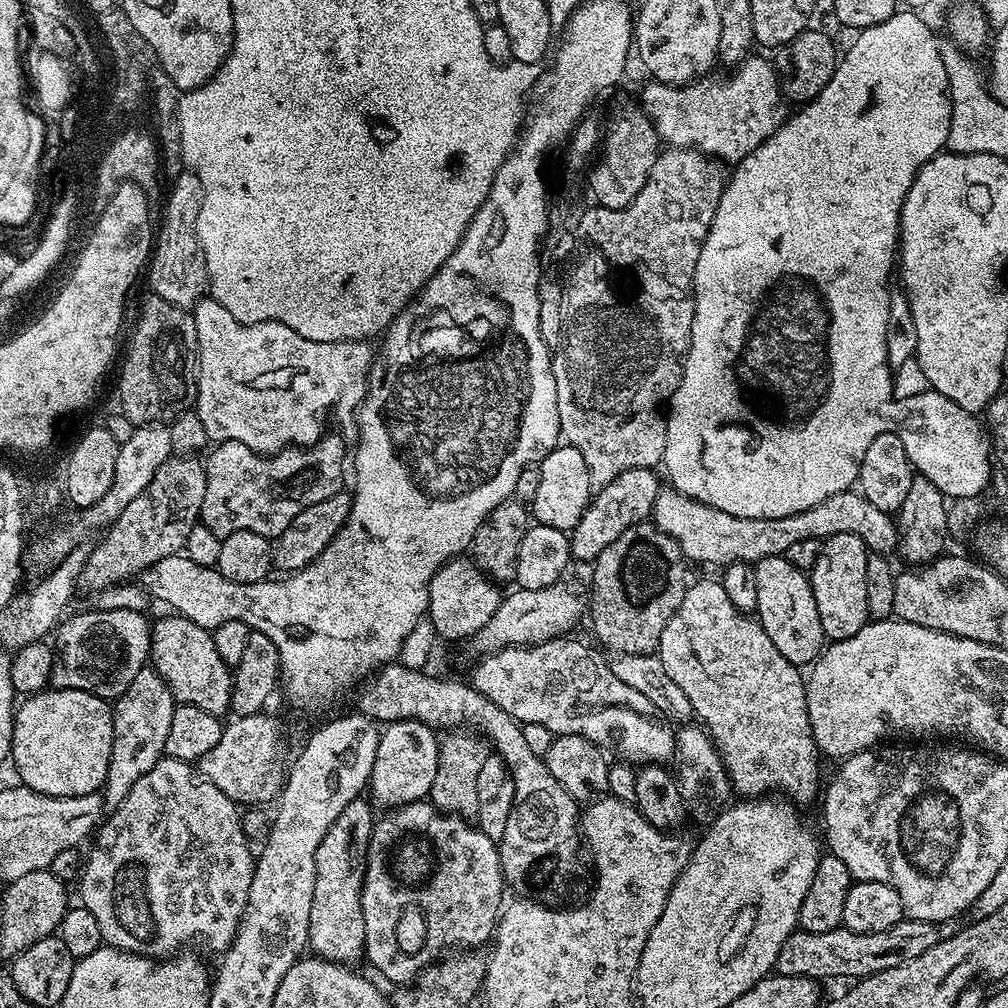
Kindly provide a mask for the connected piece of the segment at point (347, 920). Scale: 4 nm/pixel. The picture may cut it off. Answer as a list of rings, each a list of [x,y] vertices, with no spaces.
[[[357,798],[334,818],[334,826],[326,830],[326,838],[316,851],[316,877],[314,878],[314,902],[310,902],[310,930],[308,931],[308,948],[317,957],[325,960],[334,960],[338,964],[355,965],[355,960],[363,961],[366,953],[364,951],[364,915],[362,914],[362,902],[360,895],[364,889],[364,867],[368,864],[368,842],[372,839],[374,827],[373,805],[367,799]]]

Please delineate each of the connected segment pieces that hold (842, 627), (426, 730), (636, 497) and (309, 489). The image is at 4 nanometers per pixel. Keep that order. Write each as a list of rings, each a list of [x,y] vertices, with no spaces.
[[[834,534],[820,545],[818,562],[810,573],[814,602],[818,606],[818,618],[822,618],[822,630],[829,641],[845,640],[864,624],[869,623],[866,598],[866,568],[869,558],[866,542],[858,534]]]
[[[417,720],[393,721],[385,728],[381,731],[368,790],[372,792],[371,799],[377,807],[394,810],[427,797],[437,774],[440,740],[433,729]]]
[[[635,468],[626,470],[622,474],[611,477],[604,489],[597,491],[588,501],[588,508],[582,514],[578,526],[574,526],[570,533],[570,556],[573,561],[588,560],[595,562],[627,528],[635,524],[643,524],[651,517],[652,507],[658,498],[662,481],[656,477],[657,473],[651,468]]]
[[[327,436],[317,440],[307,450],[300,450],[304,452],[295,452],[295,447],[289,446],[275,455],[255,452],[250,446],[233,440],[217,443],[207,453],[208,460],[203,461],[206,498],[200,511],[202,523],[219,538],[234,534],[238,530],[250,530],[254,534],[269,538],[283,534],[290,522],[294,522],[294,518],[302,514],[302,510],[306,510],[306,506],[314,506],[314,502],[322,502],[345,487],[344,444],[336,436]]]

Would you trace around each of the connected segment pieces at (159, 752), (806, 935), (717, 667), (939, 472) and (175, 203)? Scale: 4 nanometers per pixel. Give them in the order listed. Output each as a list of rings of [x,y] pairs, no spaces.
[[[146,666],[138,674],[134,674],[134,682],[130,682],[130,686],[126,686],[126,690],[114,701],[114,711],[112,713],[112,729],[114,730],[114,738],[112,739],[112,749],[110,750],[110,760],[114,760],[114,764],[122,766],[124,768],[124,776],[134,776],[134,772],[140,772],[140,770],[134,770],[136,766],[140,768],[142,764],[142,770],[147,772],[153,768],[153,766],[162,759],[164,756],[164,747],[166,746],[166,734],[170,734],[170,718],[172,717],[172,709],[174,707],[174,701],[172,698],[172,691],[168,688],[168,683],[162,679],[162,677],[156,672],[156,669],[151,666]]]
[[[905,918],[890,930],[876,931],[874,934],[858,934],[843,926],[826,930],[826,934],[797,930],[790,938],[786,938],[778,950],[774,972],[777,976],[809,976],[817,982],[824,982],[831,976],[850,976],[852,980],[861,980],[924,954],[942,936],[953,935],[952,927],[948,922],[940,925],[935,921]]]
[[[719,579],[700,580],[693,588],[691,585],[685,591],[682,606],[676,608],[674,618],[670,618],[670,622],[666,622],[666,630],[662,630],[658,655],[662,666],[666,666],[666,674],[670,674],[670,678],[674,678],[674,683],[682,690],[682,694],[686,694],[686,698],[690,698],[690,706],[695,719],[703,725],[708,735],[711,736],[716,749],[720,751],[720,757],[724,759],[724,768],[728,771],[728,783],[731,791],[735,795],[736,792],[740,795],[737,797],[764,798],[769,794],[779,794],[791,801],[793,805],[801,806],[800,804],[808,804],[815,796],[817,799],[821,795],[820,760],[822,761],[822,753],[816,747],[814,734],[811,733],[810,718],[807,716],[805,677],[802,674],[800,677],[801,669],[797,665],[790,663],[786,658],[782,658],[782,654],[778,654],[778,646],[774,646],[774,642],[770,642],[770,638],[766,638],[766,630],[762,630],[759,619],[739,612],[730,602],[723,583]]]
[[[932,389],[918,394],[917,397],[904,400],[891,400],[882,408],[882,427],[876,432],[879,436],[884,432],[896,432],[902,439],[915,471],[927,478],[934,486],[938,486],[941,493],[953,500],[975,499],[979,493],[989,487],[993,473],[991,441],[985,432],[983,423],[978,422],[979,417],[958,406],[945,395],[938,394]]]
[[[191,170],[181,172],[179,177],[171,181],[170,186],[173,192],[168,196],[168,205],[163,205],[164,217],[161,215],[158,220],[164,235],[161,236],[159,252],[146,265],[146,280],[148,276],[151,295],[179,308],[191,309],[205,295],[208,279],[206,262],[196,237],[198,210],[202,210],[204,191],[202,182]]]

